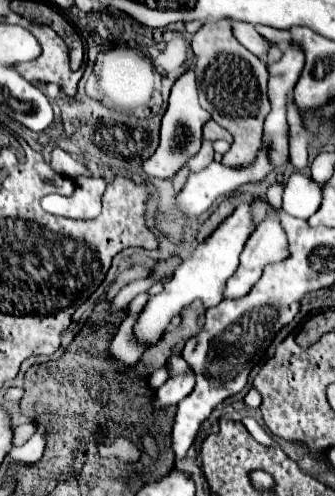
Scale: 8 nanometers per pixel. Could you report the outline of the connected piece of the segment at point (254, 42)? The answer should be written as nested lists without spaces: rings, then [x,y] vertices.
[[[227,19],[227,21],[231,23],[235,39],[239,39],[239,43],[243,47],[247,47],[251,53],[255,53],[261,61],[265,61],[265,55],[269,51],[269,43],[255,31],[255,27],[249,23],[235,23],[233,19]]]

